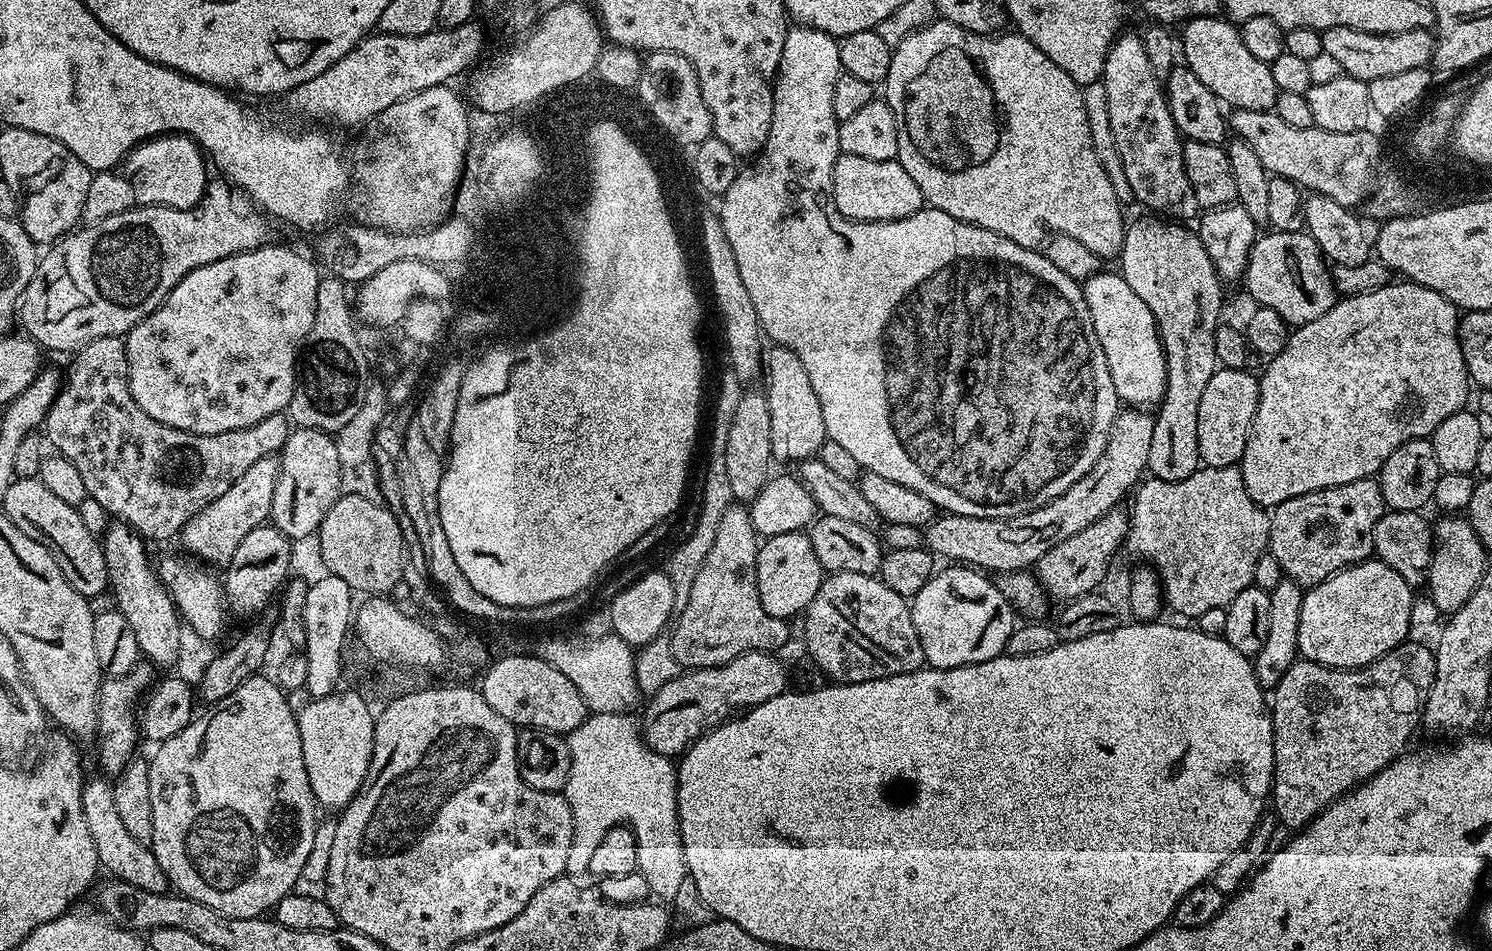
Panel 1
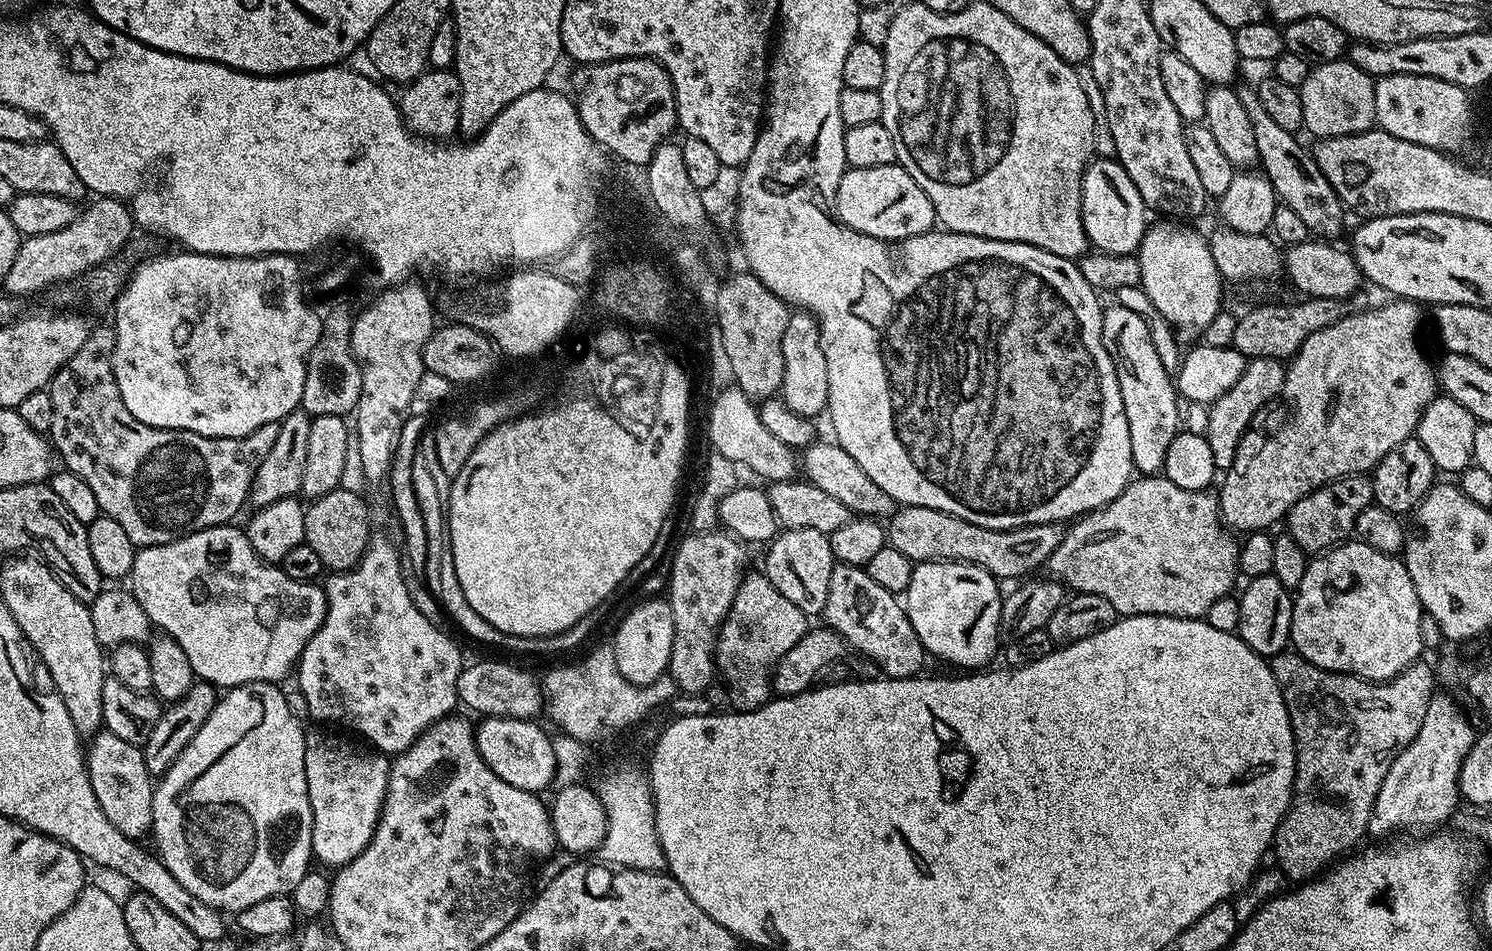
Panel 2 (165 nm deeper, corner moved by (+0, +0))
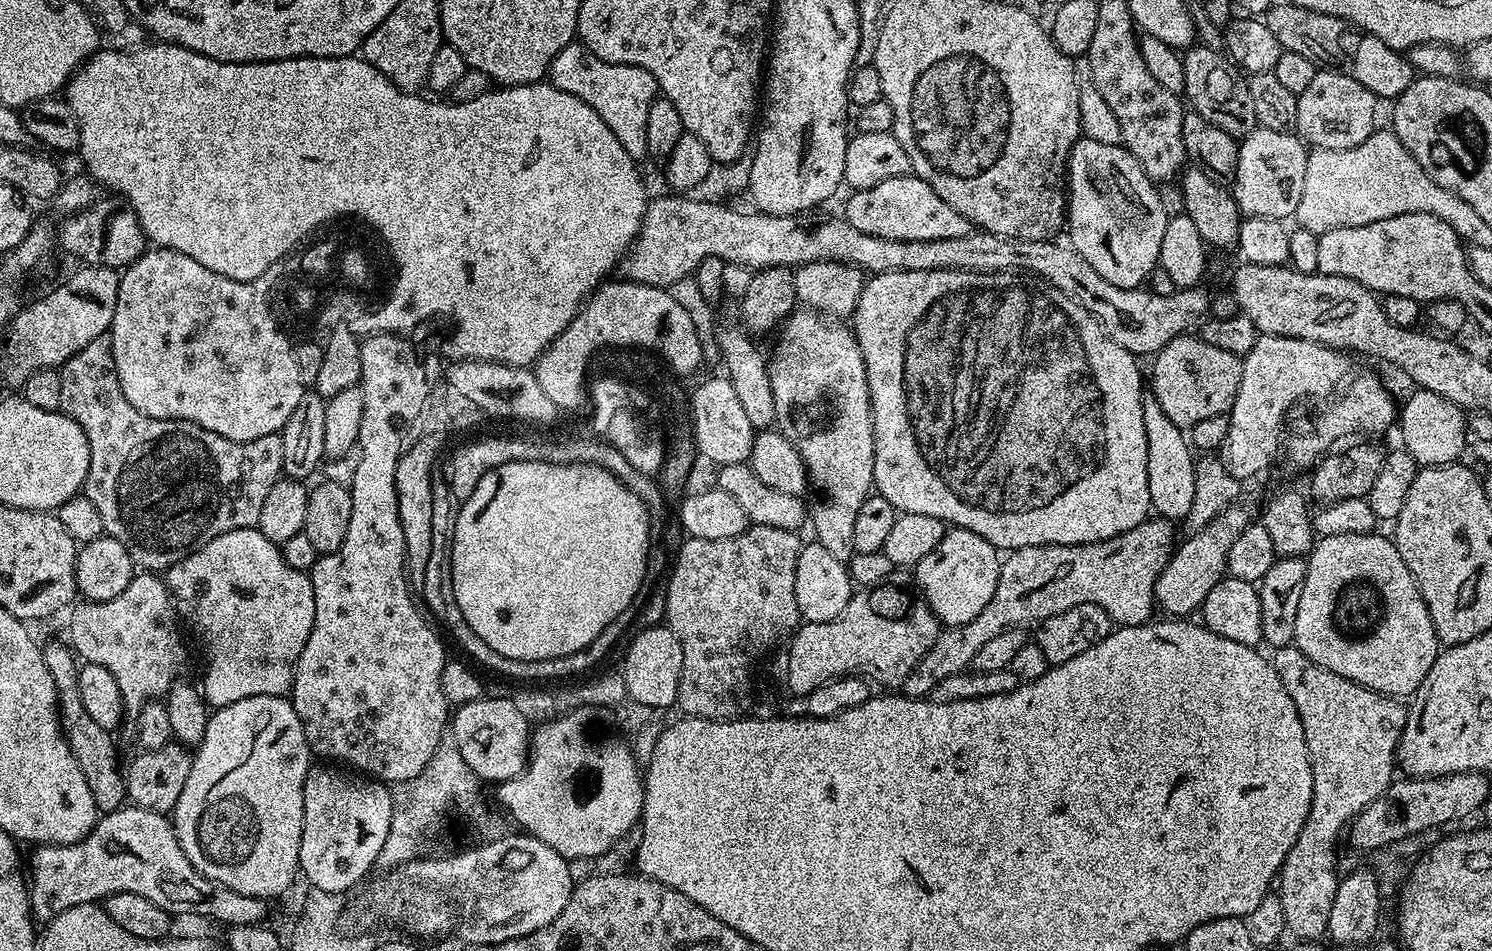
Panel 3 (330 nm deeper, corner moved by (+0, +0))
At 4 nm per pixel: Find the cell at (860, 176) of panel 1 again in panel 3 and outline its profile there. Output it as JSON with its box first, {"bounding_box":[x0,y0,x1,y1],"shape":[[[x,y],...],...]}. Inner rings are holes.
{"bounding_box":[843,174,970,240],"shape":[[[915,174],[886,178],[886,182],[878,182],[878,186],[862,188],[851,193],[852,197],[844,204],[843,219],[850,222],[850,226],[858,226],[862,234],[872,234],[886,240],[937,240],[938,238],[962,238],[970,230],[970,225],[954,206],[942,202],[938,194],[929,184]]]}

